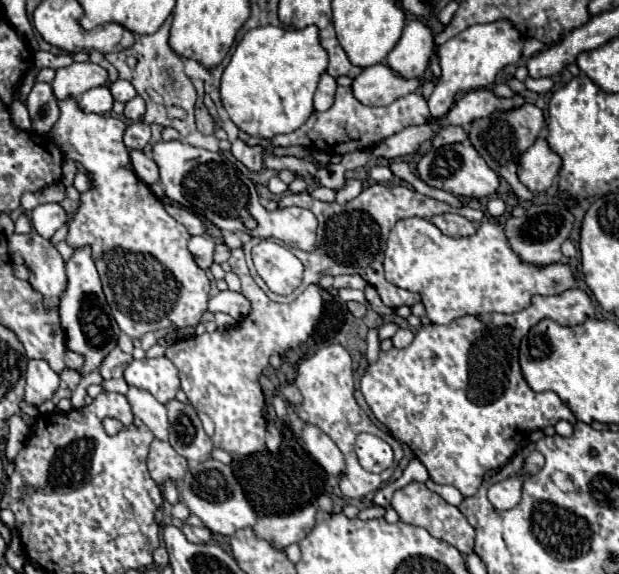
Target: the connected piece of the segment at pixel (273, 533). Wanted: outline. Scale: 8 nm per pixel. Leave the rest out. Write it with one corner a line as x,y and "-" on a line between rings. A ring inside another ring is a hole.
307,506
299,512
287,514
287,516
265,516
259,518
253,526
255,534
259,538
271,540
277,548
285,550
293,542
301,542
315,526
315,514
317,506

